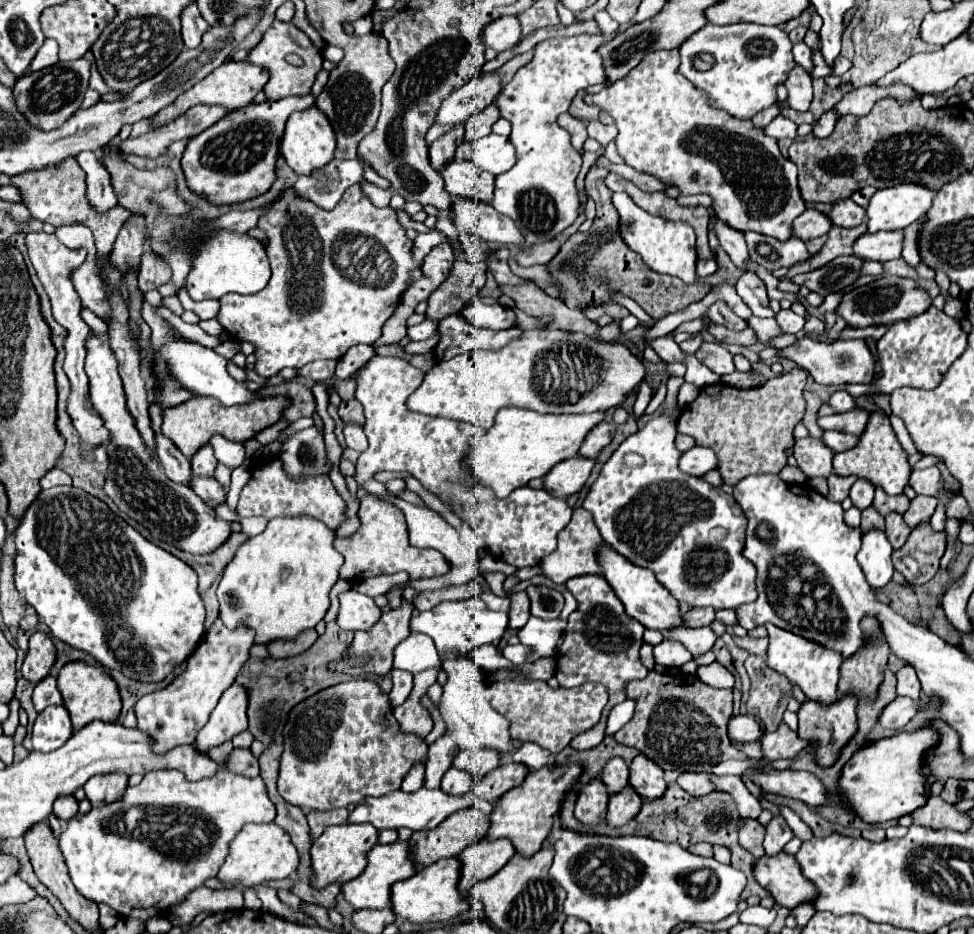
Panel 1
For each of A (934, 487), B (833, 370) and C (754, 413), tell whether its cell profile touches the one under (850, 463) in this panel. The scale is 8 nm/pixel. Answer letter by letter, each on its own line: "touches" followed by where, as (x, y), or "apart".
A: touches (908, 476)
B: apart
C: apart

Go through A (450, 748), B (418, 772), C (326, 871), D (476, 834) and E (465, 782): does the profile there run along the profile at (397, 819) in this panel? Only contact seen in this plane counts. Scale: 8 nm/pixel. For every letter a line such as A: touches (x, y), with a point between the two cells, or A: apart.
A: touches (430, 788)
B: touches (410, 791)
C: touches (365, 823)
D: touches (444, 820)
E: touches (454, 795)

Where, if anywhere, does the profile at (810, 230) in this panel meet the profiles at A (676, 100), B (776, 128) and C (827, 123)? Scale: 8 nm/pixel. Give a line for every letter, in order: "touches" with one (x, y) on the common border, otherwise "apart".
A: touches (792, 222)
B: apart
C: apart

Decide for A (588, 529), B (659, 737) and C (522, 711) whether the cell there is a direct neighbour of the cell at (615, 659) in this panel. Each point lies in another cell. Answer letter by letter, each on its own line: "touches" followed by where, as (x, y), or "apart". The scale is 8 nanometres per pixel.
A: touches (583, 575)
B: touches (632, 680)
C: touches (601, 711)

